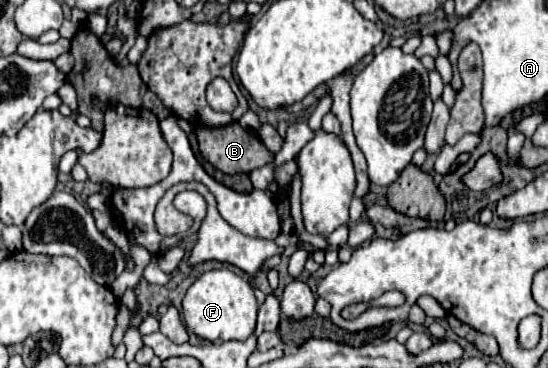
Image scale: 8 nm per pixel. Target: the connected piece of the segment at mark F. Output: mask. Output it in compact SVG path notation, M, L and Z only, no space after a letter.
M228 269L202 273L188 287L182 301L182 313L188 331L212 343L224 343L230 339L240 339L240 341L248 339L254 333L256 311L258 311L258 303L250 283Z

